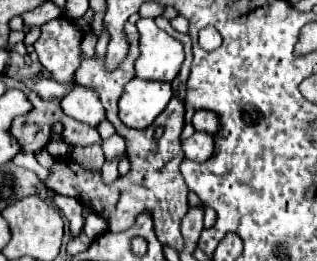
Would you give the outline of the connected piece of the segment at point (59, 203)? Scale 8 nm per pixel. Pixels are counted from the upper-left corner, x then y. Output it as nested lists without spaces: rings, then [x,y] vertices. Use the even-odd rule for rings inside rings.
[[[53,196],[55,206],[65,214],[65,218],[69,220],[69,228],[71,228],[71,236],[79,236],[83,230],[83,206],[81,202],[75,202],[75,198],[67,198],[67,196]]]

